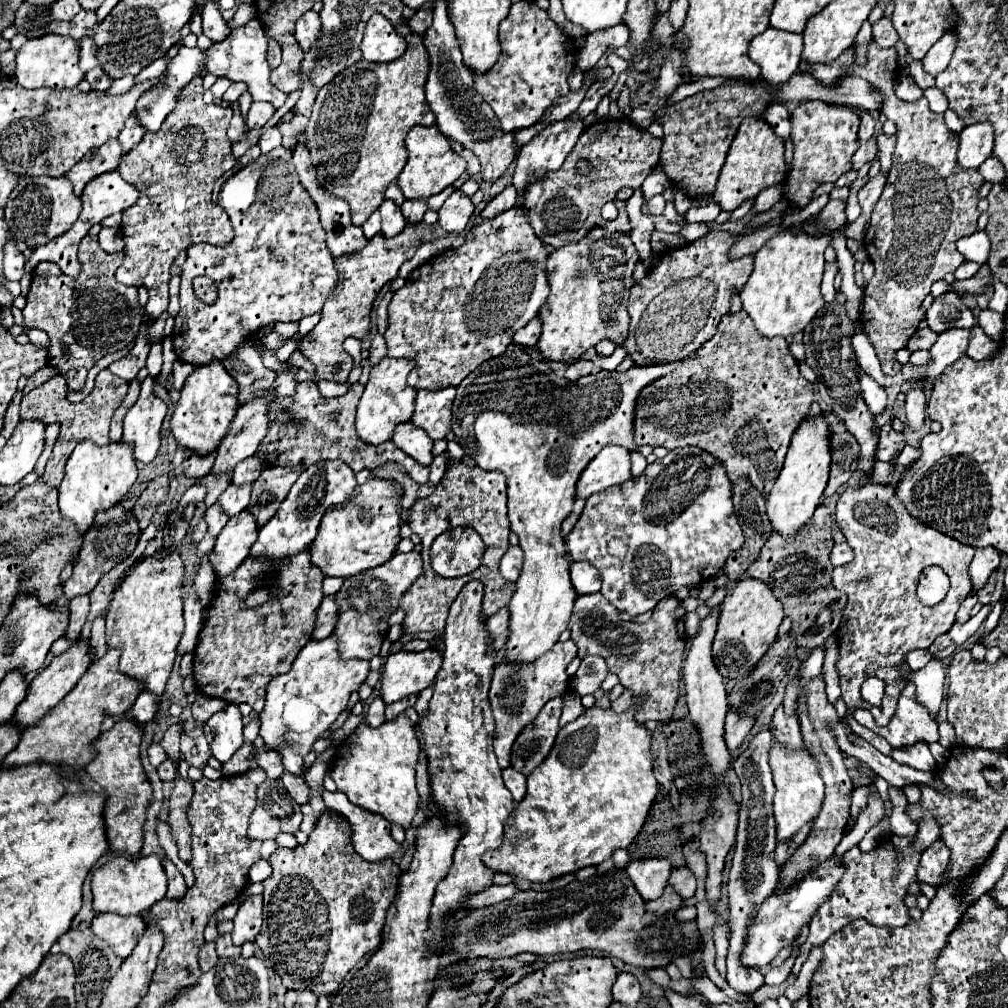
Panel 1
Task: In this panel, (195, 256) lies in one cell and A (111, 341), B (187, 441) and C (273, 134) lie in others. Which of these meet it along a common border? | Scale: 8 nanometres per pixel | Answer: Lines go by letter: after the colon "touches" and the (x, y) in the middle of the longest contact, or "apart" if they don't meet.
A: apart
B: touches (209, 362)
C: touches (271, 149)

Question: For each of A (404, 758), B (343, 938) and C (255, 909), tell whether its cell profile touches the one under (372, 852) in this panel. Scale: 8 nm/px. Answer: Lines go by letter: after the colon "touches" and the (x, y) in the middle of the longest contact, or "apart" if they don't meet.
A: touches (363, 807)
B: touches (351, 838)
C: apart

